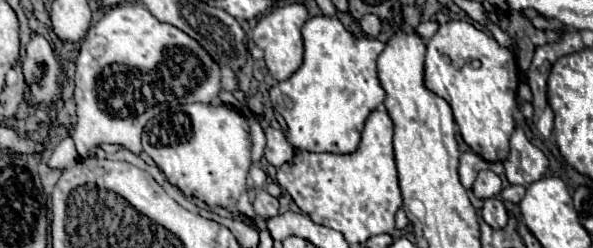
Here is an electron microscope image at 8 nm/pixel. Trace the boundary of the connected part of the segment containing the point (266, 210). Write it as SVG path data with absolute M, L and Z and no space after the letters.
M259 189L257 191L257 197L253 201L253 209L255 209L255 215L257 217L267 219L267 217L279 213L279 201L275 197L271 197L265 189Z

